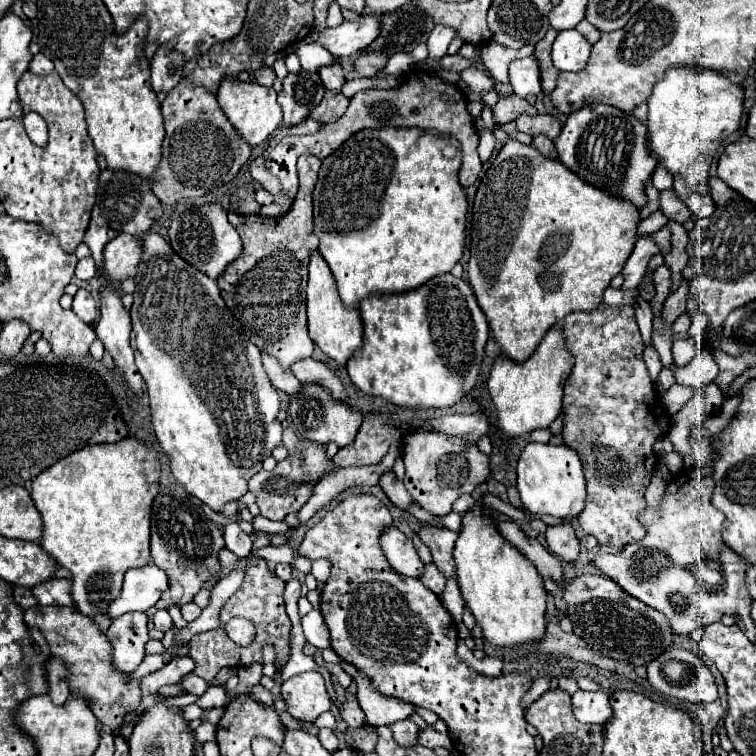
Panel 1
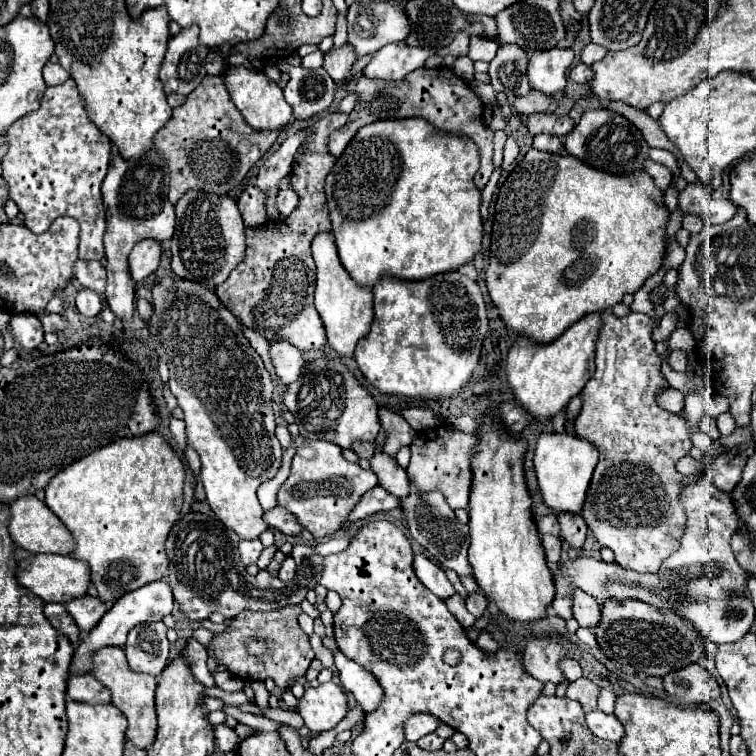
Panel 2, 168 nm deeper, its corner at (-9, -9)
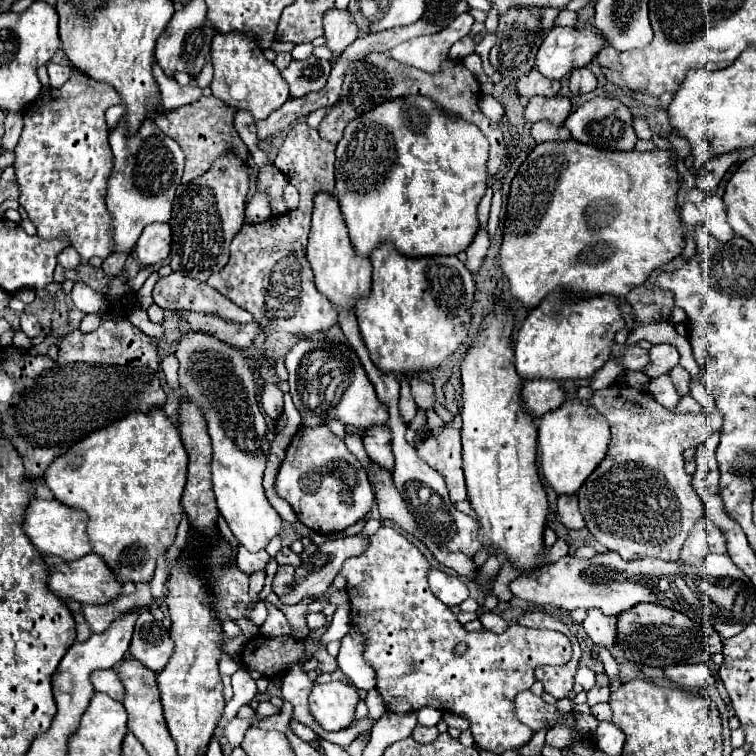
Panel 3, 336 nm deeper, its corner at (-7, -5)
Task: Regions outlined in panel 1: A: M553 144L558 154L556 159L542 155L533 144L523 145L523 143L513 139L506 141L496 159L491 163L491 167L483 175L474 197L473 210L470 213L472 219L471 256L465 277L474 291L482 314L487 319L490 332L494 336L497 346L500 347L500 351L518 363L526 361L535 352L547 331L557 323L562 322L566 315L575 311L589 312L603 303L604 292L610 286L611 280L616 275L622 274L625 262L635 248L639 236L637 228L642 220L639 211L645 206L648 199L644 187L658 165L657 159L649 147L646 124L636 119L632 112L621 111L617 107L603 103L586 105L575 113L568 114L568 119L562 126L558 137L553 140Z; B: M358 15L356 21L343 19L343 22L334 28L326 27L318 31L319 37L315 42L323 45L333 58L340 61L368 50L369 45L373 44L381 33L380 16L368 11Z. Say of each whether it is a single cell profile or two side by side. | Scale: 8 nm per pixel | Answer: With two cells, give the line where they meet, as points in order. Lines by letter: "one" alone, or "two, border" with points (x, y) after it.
A: two, border (557, 158), (590, 184), (603, 188), (613, 195), (630, 200), (639, 209)
B: one

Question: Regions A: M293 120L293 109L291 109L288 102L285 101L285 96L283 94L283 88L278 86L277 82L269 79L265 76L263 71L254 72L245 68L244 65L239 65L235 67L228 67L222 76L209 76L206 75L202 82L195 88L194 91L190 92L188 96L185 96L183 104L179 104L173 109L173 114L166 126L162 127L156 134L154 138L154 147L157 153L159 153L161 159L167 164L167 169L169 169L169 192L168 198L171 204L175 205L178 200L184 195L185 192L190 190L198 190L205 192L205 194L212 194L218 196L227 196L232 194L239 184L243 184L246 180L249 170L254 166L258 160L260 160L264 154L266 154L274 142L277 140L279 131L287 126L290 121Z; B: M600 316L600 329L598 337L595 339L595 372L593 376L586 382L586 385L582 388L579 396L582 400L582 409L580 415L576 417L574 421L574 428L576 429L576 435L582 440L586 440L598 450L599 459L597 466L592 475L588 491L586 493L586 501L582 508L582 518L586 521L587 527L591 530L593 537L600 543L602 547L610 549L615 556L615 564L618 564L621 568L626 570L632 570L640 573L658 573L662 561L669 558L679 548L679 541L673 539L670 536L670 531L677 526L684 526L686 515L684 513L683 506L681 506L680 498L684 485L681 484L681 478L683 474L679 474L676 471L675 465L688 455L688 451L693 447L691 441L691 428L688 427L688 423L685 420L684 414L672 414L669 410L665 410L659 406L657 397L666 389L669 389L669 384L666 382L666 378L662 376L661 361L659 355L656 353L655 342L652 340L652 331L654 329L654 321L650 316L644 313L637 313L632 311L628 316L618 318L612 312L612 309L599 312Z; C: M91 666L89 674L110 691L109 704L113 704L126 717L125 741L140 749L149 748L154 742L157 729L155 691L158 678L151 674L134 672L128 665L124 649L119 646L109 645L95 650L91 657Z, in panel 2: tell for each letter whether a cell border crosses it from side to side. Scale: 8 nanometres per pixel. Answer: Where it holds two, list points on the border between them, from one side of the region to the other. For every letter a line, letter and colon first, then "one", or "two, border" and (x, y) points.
A: two, border (222, 76), (231, 102), (246, 122), (254, 129), (278, 131)
B: one
C: one

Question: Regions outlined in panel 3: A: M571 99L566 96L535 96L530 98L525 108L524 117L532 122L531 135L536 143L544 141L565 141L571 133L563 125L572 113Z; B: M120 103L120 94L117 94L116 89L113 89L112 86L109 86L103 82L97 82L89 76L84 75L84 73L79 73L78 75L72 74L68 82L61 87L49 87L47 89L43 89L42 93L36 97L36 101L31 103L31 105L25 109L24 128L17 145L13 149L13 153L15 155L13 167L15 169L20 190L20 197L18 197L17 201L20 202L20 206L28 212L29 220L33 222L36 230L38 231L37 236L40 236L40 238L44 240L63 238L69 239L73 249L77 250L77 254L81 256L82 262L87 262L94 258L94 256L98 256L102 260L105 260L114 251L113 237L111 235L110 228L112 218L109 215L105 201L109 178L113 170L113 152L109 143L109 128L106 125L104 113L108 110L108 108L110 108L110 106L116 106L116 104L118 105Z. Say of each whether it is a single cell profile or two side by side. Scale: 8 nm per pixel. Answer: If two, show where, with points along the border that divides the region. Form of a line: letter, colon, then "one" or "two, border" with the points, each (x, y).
A: two, border (533, 123), (540, 119), (547, 119), (555, 125), (562, 125)
B: one

